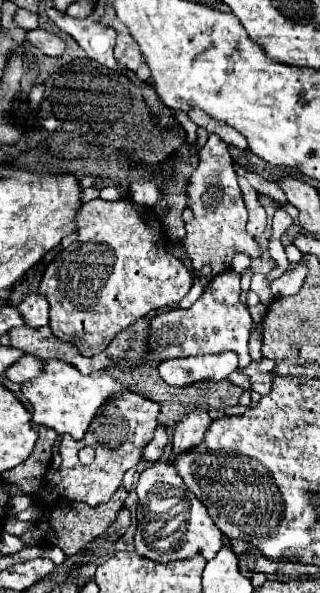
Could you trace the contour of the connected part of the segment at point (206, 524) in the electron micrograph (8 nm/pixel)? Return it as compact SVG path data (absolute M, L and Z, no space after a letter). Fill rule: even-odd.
M157 461L145 469L137 483L137 495L135 551L141 557L153 561L177 561L201 553L205 559L211 559L221 549L223 533L217 529L201 501L197 501L197 497L187 489L171 463Z

